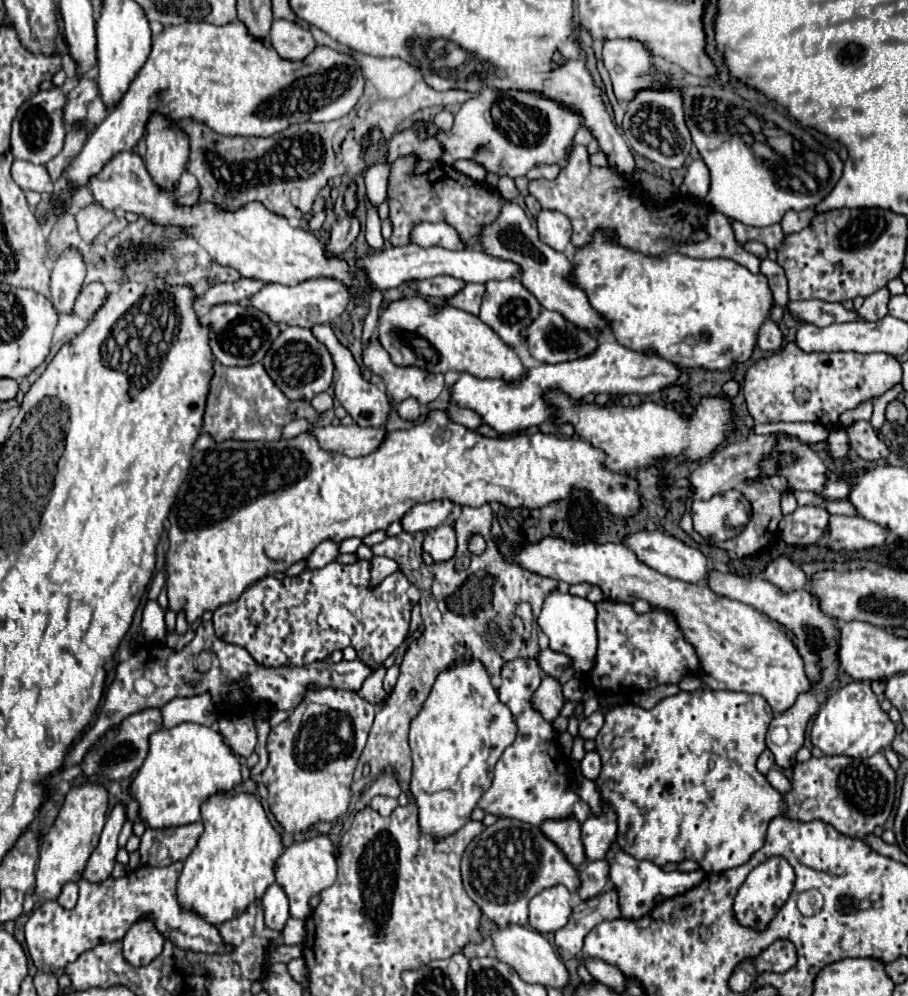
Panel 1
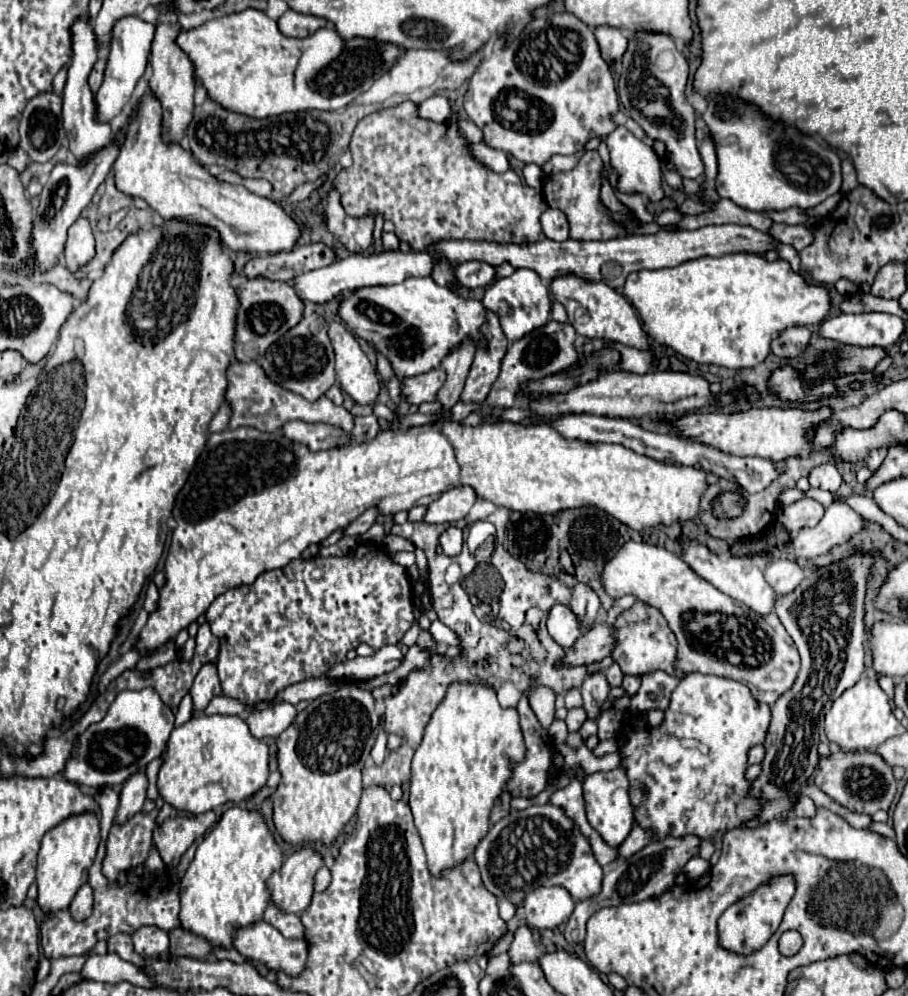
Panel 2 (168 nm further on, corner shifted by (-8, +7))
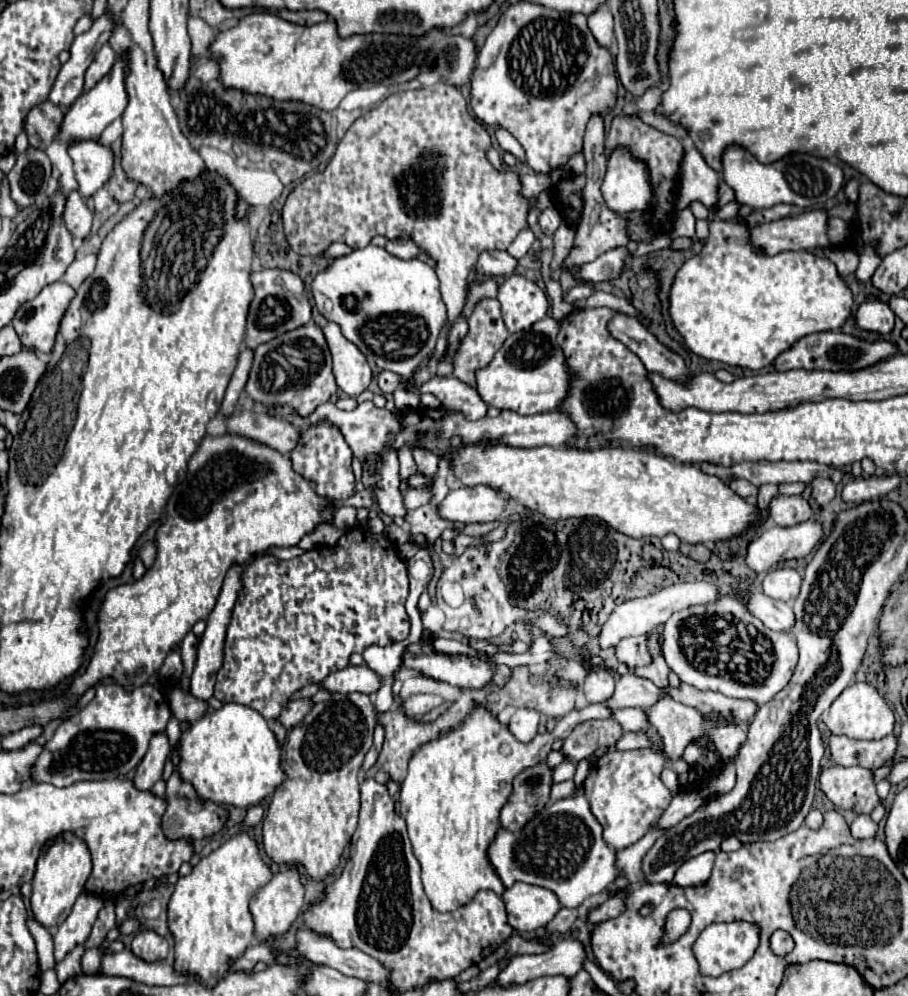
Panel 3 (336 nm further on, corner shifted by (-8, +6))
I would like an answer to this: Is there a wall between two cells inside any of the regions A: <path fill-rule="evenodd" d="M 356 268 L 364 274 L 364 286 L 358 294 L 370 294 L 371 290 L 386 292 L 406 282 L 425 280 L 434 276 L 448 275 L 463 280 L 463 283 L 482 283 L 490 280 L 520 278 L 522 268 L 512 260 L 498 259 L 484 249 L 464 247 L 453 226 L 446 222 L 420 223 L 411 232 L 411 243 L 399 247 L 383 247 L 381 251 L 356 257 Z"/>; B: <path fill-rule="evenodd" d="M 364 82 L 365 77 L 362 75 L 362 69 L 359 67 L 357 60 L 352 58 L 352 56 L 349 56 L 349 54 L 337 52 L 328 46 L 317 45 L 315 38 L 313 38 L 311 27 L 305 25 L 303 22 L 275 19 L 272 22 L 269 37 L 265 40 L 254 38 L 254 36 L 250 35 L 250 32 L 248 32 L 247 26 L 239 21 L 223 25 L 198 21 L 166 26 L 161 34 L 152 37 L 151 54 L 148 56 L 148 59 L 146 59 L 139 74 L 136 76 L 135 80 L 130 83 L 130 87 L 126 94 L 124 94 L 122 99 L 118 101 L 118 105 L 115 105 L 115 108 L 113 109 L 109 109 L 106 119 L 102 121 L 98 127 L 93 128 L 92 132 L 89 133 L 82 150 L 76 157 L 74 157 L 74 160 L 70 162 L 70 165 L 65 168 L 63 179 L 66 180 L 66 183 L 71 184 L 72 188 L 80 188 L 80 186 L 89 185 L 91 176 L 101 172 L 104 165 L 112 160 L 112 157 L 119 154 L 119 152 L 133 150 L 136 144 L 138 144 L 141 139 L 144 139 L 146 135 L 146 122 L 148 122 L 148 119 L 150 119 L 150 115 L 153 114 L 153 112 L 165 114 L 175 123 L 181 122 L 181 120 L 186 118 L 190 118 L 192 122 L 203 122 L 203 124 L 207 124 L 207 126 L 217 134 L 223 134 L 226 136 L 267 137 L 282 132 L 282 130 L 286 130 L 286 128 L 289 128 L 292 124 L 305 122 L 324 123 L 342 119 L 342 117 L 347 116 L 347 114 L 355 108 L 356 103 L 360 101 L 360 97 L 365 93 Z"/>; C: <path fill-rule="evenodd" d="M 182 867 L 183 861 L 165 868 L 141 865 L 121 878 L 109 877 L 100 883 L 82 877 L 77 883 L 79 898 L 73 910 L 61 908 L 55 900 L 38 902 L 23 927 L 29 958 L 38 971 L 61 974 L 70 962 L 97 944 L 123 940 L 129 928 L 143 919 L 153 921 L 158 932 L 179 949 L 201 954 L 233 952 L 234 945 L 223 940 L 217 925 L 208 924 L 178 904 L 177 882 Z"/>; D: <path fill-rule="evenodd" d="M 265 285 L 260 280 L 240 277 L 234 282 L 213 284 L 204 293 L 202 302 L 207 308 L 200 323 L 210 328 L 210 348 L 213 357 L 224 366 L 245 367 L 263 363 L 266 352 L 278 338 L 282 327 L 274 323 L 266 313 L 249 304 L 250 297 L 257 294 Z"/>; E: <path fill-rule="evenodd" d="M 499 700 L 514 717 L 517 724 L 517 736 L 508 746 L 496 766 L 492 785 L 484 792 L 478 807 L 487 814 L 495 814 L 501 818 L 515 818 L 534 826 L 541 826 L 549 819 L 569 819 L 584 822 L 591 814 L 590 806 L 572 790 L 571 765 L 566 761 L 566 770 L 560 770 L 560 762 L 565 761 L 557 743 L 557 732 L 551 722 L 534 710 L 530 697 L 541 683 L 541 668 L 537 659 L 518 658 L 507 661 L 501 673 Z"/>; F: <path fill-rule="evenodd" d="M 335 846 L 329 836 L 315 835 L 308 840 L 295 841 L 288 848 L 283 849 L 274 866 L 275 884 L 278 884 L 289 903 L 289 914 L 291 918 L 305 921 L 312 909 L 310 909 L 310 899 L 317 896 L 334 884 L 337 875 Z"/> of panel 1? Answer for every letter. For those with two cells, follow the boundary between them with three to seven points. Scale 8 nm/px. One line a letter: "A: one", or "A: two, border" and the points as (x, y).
A: two, border (411, 243), (417, 243), (422, 247), (438, 245), (451, 250), (465, 247)
B: two, border (268, 38), (274, 50), (283, 58), (288, 59), (304, 58), (316, 44)
C: one
D: two, border (248, 302), (218, 303), (207, 308)
E: one
F: one

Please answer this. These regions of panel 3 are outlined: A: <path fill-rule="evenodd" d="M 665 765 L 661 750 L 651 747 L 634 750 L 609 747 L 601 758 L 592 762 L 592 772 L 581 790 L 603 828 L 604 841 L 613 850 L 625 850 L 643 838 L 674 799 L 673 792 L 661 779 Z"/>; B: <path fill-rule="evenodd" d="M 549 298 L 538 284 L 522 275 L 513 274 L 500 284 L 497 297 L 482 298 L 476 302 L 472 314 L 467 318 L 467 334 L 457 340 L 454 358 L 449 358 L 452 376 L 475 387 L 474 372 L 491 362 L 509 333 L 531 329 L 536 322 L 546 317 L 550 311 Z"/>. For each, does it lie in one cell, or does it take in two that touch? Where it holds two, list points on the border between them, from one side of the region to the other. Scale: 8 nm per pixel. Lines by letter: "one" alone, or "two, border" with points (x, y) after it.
A: one
B: two, border (497, 297), (503, 324), (509, 332)

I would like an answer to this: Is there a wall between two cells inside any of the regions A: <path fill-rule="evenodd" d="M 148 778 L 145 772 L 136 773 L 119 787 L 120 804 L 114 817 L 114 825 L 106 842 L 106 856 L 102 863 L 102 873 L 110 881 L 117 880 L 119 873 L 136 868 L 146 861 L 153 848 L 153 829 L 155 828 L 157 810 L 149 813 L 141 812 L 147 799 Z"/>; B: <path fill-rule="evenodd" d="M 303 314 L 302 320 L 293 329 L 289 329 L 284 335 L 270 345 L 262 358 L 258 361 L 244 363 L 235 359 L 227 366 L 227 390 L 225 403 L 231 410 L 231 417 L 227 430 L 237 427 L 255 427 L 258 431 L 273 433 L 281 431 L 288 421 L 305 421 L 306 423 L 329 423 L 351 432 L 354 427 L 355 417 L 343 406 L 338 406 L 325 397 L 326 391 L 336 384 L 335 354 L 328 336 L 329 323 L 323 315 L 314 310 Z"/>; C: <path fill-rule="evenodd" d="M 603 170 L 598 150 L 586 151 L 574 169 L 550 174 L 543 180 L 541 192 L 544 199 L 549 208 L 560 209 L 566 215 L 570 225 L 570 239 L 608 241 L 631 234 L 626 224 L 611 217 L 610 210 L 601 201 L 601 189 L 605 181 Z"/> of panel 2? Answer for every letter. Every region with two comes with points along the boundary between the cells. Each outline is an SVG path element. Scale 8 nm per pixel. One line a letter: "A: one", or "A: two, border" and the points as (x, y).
A: two, border (140, 812), (134, 814), (122, 825), (114, 824)
B: two, border (258, 361), (272, 380), (308, 400), (315, 400), (321, 394), (324, 395)
C: one

